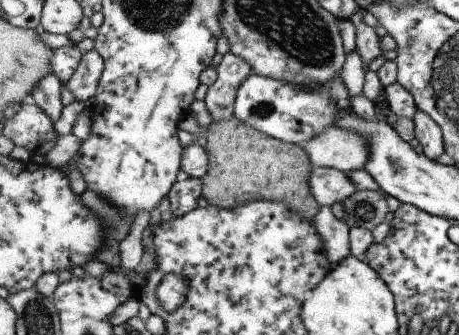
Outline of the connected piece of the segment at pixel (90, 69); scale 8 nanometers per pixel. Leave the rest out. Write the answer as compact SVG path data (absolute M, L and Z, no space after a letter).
M94 48L84 55L80 68L67 87L78 101L88 104L89 100L97 97L105 70L105 60Z

